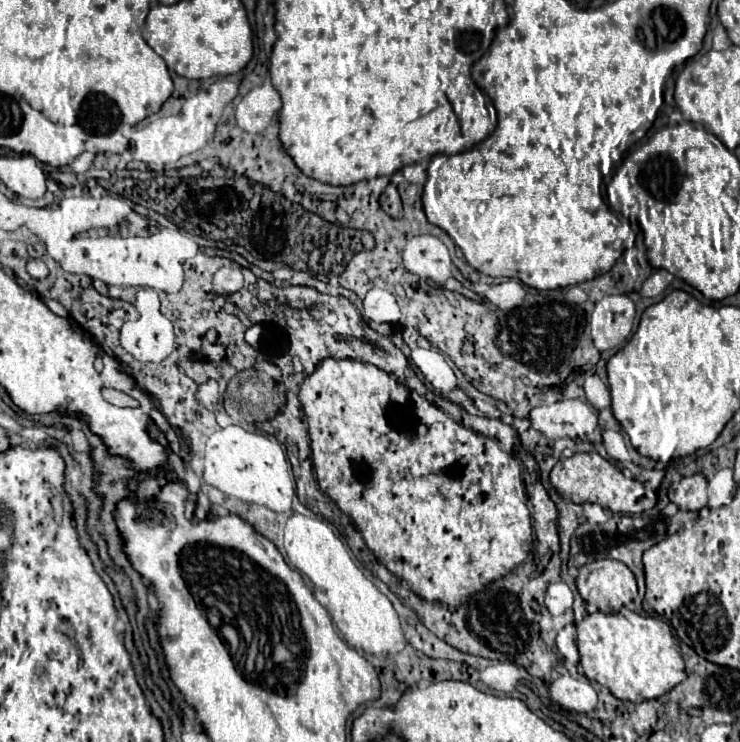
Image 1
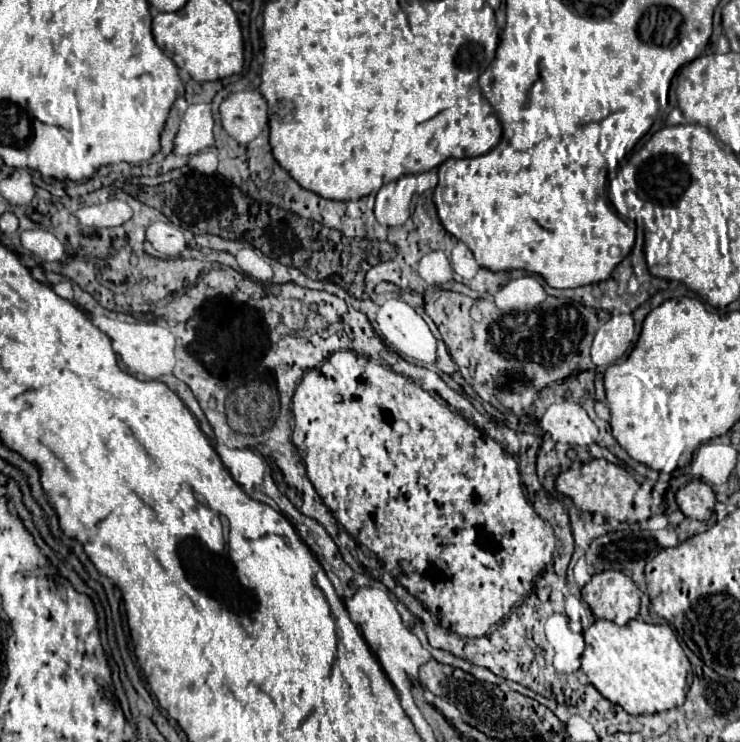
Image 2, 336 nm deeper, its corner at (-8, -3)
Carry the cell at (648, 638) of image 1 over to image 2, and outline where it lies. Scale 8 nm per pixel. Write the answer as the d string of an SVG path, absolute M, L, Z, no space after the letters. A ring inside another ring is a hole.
M636 617L620 627L612 621L598 619L584 631L584 641L584 675L610 703L620 705L626 713L648 715L684 703L690 689L688 671L692 666L670 625L650 625Z

